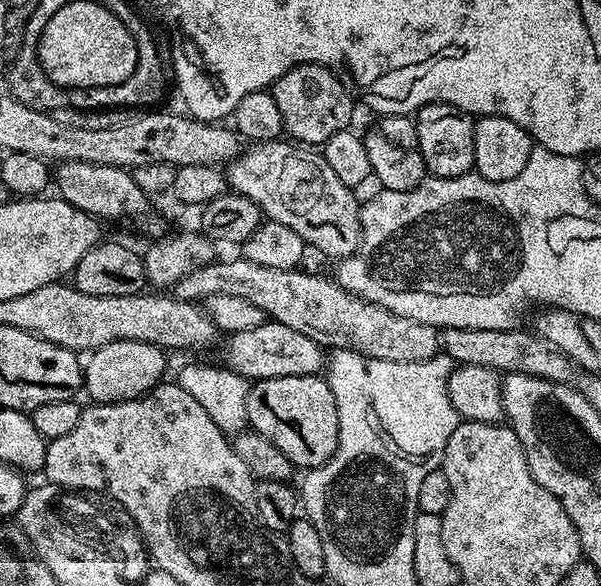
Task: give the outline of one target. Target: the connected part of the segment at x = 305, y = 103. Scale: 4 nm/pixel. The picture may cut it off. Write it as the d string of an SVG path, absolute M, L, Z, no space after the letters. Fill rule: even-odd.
M300 64L291 68L273 82L270 91L274 102L278 102L285 133L301 145L322 146L351 125L348 123L352 120L353 93L337 73L321 64Z

